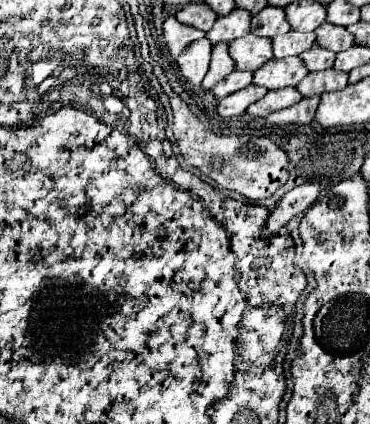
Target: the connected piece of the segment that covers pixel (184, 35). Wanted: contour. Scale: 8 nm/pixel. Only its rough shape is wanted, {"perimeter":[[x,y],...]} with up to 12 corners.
{"perimeter":[[165,20],[165,42],[173,56],[179,56],[205,32]]}

